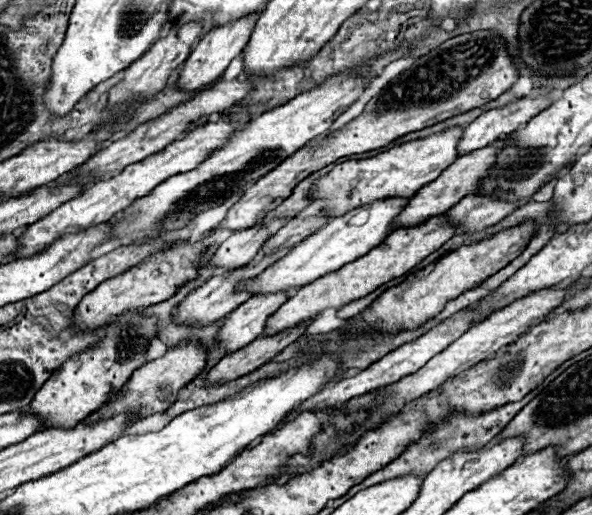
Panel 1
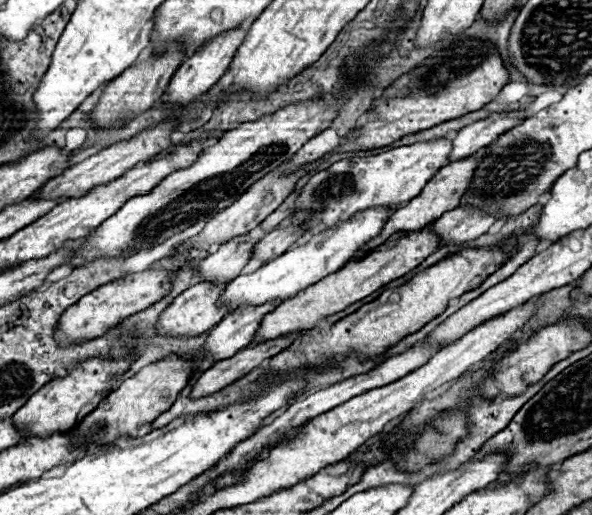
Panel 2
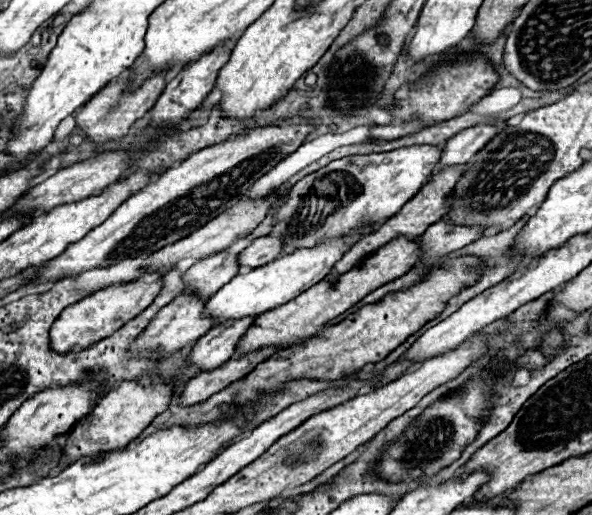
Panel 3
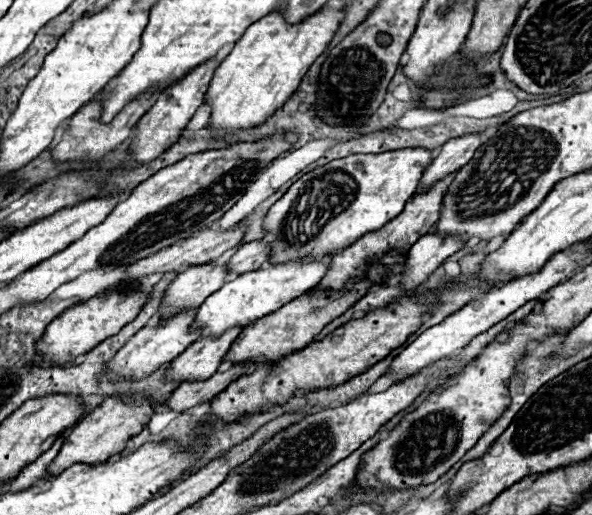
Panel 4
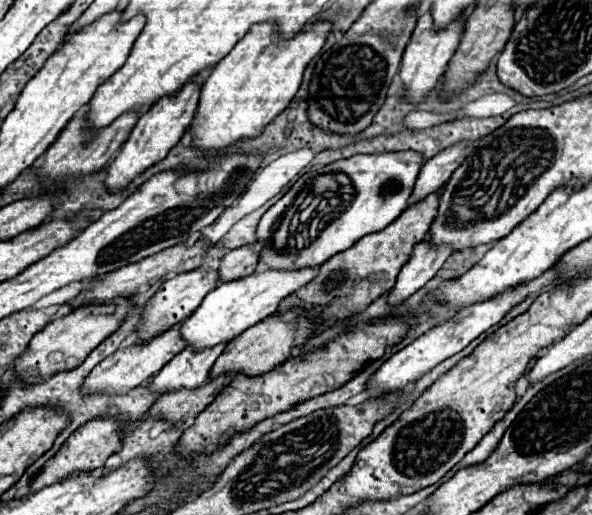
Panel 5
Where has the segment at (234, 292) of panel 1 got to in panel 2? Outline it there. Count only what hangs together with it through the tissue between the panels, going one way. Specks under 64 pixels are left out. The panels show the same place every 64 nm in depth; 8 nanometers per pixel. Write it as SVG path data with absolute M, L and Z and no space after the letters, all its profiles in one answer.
M200 282L194 288L188 288L162 312L156 332L172 336L198 336L210 330L222 316L228 314L224 306L218 306L218 298L224 292L226 284L218 282Z

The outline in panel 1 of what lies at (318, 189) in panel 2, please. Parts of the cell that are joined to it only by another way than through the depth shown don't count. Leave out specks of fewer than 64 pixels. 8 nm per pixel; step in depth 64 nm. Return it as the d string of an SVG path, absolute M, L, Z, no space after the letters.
M452 126L444 132L436 132L428 138L404 142L394 146L374 158L366 160L350 160L334 166L334 170L316 180L316 192L312 192L312 200L326 200L324 210L334 216L342 216L356 208L358 204L370 204L370 200L384 200L386 196L414 196L422 186L430 184L458 158L458 142L464 134L464 128Z

